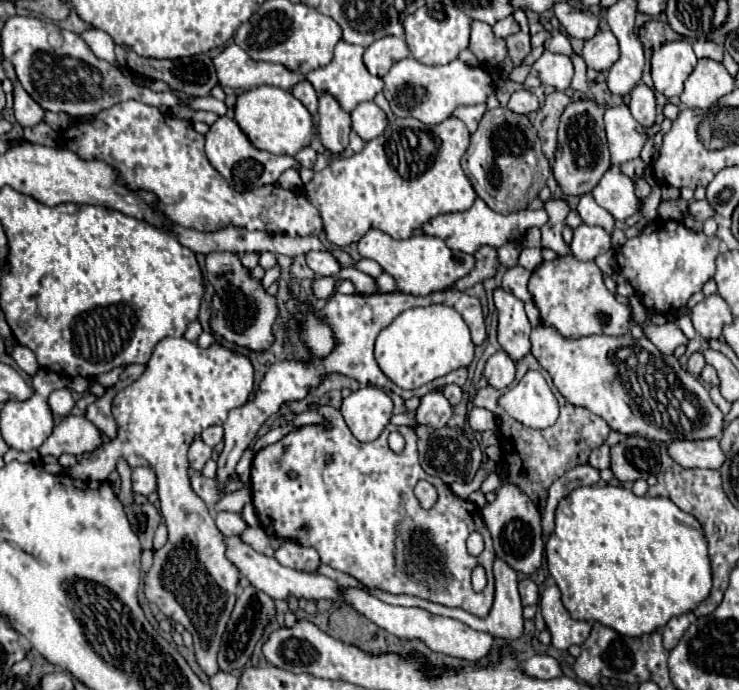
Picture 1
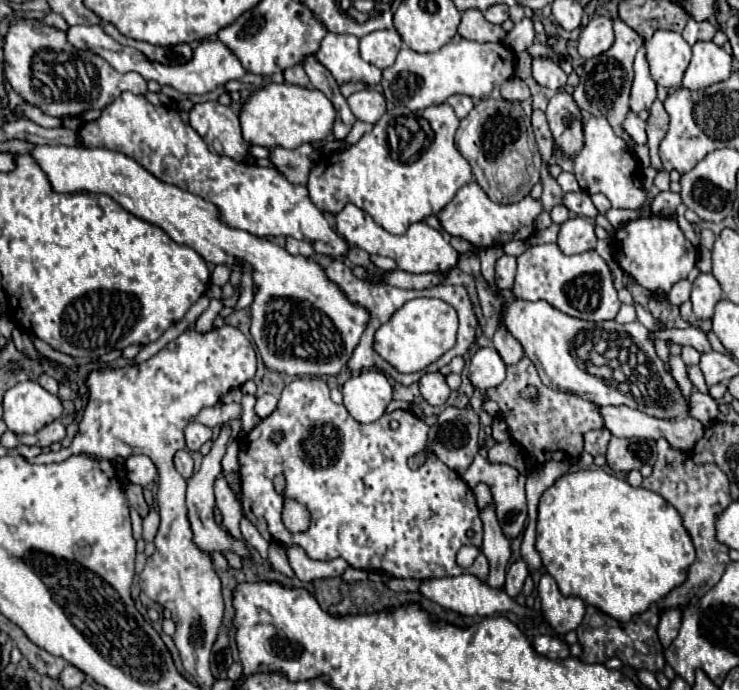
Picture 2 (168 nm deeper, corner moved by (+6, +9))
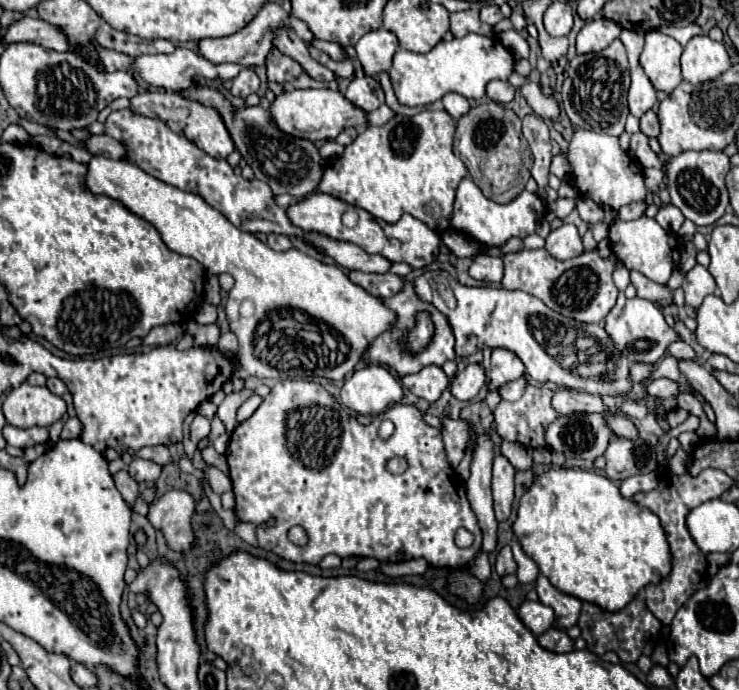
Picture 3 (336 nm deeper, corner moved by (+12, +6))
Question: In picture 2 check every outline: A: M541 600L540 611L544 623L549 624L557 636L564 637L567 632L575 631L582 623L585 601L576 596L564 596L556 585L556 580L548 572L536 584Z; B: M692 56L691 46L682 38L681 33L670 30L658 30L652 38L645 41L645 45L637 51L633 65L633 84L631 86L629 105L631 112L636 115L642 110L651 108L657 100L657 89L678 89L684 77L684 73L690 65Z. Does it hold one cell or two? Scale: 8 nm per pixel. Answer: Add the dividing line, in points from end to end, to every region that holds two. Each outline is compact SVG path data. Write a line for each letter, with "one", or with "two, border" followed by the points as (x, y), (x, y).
A: one
B: two, border (645, 45), (644, 55), (649, 74), (658, 87)

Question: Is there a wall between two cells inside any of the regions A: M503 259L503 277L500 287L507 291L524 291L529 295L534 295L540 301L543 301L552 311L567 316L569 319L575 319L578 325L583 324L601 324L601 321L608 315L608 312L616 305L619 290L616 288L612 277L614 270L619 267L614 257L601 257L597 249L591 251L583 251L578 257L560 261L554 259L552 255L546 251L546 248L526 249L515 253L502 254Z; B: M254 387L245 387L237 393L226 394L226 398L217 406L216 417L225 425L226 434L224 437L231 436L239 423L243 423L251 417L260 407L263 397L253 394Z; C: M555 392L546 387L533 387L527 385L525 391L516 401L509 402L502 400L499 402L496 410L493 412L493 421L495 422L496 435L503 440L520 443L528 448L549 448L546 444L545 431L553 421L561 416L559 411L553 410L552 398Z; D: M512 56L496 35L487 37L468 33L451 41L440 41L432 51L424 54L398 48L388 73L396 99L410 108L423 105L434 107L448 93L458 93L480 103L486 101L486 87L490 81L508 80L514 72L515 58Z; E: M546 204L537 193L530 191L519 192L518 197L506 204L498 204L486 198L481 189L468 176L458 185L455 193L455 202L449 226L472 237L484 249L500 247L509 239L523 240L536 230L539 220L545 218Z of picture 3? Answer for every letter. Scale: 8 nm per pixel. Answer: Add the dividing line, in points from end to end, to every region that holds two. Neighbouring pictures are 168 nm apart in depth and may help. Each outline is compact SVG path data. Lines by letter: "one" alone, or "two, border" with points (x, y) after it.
A: one
B: two, border (253, 394), (237, 409), (235, 416), (239, 422)
C: one
D: one
E: one

